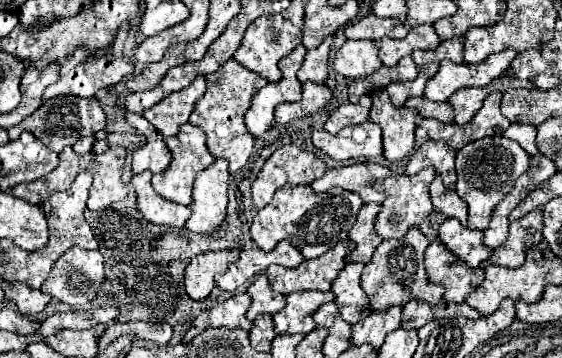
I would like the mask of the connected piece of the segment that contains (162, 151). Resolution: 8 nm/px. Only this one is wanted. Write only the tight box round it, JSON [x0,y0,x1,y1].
[126,112,172,174]

